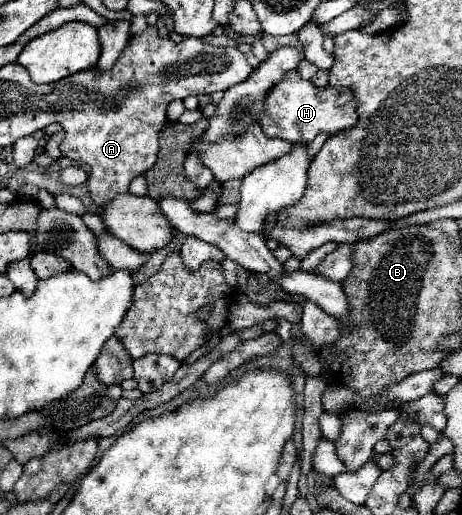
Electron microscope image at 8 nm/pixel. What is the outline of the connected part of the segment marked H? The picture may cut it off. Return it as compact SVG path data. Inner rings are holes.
M290 71L266 97L266 111L262 113L260 127L268 137L278 137L290 143L310 143L318 133L328 137L348 131L356 125L358 101L352 89L344 87L316 87L302 79L296 71Z

